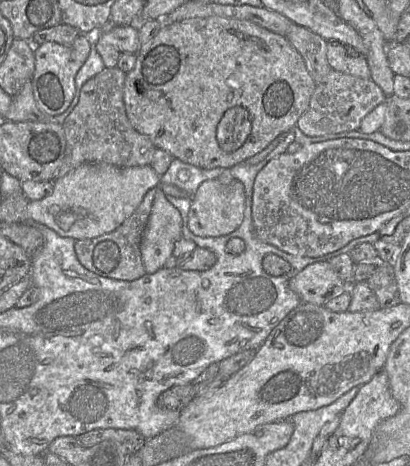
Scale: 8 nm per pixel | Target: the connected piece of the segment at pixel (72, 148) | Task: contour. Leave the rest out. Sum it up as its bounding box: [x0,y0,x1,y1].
[55,67,156,178]

